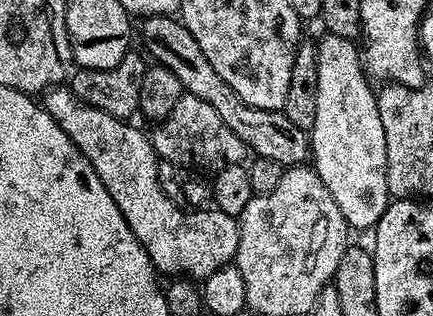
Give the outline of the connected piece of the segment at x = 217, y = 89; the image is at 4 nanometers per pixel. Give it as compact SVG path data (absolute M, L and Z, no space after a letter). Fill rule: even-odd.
M148 16L142 21L143 44L146 55L156 65L173 70L181 82L184 93L189 96L201 98L201 102L209 102L217 114L221 114L221 122L241 138L243 145L255 156L273 158L273 162L284 166L303 166L312 159L311 133L301 130L294 122L289 122L287 115L281 110L261 110L257 106L249 106L213 70L213 65L205 54L201 54L201 46L197 46L197 38L189 34L189 30L183 25L182 19L170 16ZM151 56L152 57L151 57ZM155 59L155 60L153 60Z

